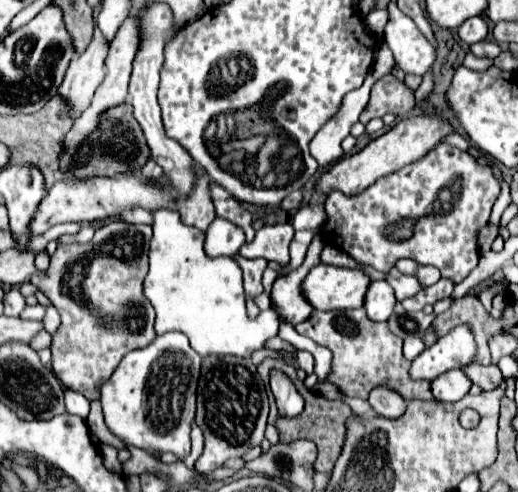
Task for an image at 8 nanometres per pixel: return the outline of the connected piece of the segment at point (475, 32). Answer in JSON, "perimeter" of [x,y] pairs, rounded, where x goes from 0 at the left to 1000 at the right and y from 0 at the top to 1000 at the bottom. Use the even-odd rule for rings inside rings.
{"perimeter":[[[921,33],[921,37],[898,41],[898,49],[890,49],[882,65],[886,65],[890,85],[898,85],[898,89],[917,89],[917,85],[936,81],[936,73],[940,73],[940,65],[944,65],[944,53],[940,53],[940,41],[936,41],[932,33]]]}

